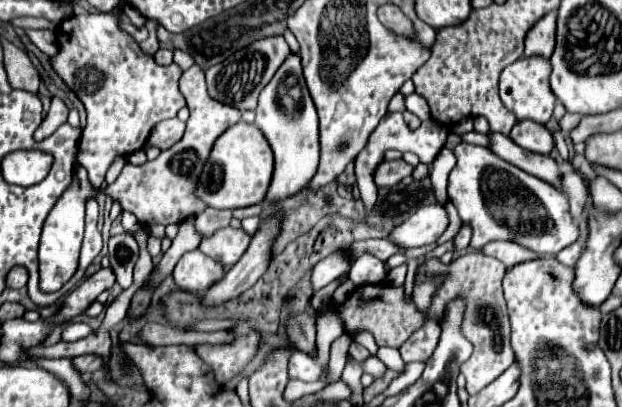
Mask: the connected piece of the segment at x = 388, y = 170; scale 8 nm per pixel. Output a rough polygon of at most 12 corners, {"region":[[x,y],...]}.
{"region":[[403,158],[381,162],[375,184],[395,186],[415,168]]}

